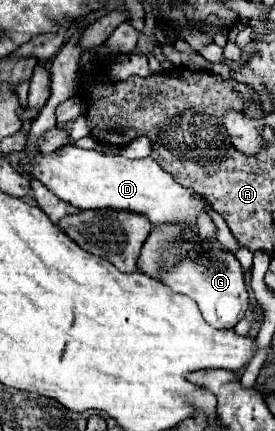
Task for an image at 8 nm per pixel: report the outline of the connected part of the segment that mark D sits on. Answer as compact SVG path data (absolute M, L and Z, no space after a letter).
M70 143L54 151L52 155L40 153L40 159L36 159L36 167L28 167L28 157L26 157L24 169L32 177L48 185L48 189L56 193L60 199L80 209L130 211L130 213L144 215L152 225L178 223L184 227L194 227L202 213L208 215L206 201L196 193L192 193L188 187L180 185L152 157L128 159L122 155L86 151Z

